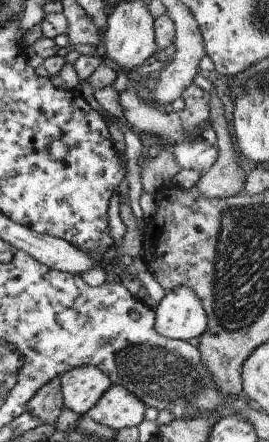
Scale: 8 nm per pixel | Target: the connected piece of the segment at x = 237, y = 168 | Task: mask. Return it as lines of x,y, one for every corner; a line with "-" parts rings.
213,94
210,100
210,121
216,132
219,154
213,166
204,171
195,184
205,198
222,200
243,192
245,188
247,174
241,167
241,155
231,139
224,113
221,98

